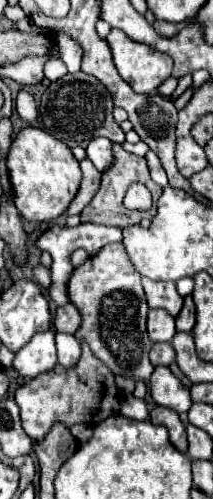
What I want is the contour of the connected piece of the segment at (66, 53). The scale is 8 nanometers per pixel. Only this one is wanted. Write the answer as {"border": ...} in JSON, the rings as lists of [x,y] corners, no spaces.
{"border":[[[57,33],[57,41],[59,41],[59,47],[61,47],[61,61],[67,65],[69,73],[77,73],[79,65],[81,65],[81,49],[79,49],[79,45],[71,37],[59,35],[59,33]]]}

